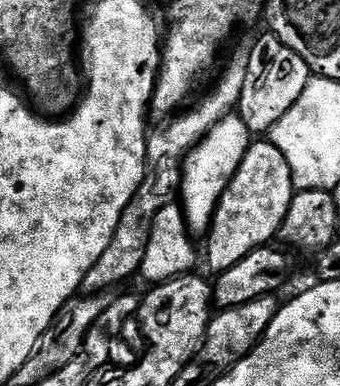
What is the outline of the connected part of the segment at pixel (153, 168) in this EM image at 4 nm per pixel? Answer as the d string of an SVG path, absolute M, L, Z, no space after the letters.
M242 49L242 51L235 52L229 68L225 71L225 76L214 85L213 92L202 103L195 104L196 102L194 102L188 110L178 114L172 122L165 125L170 125L170 127L165 127L162 131L155 132L154 135L152 132L148 136L149 148L145 154L147 164L145 180L139 185L135 197L131 197L131 201L115 229L115 237L111 237L111 245L107 245L103 257L99 257L99 261L95 261L95 265L81 283L82 292L105 293L101 291L107 290L108 287L117 287L124 279L129 279L132 275L136 276L140 272L155 217L161 209L178 198L181 190L181 172L185 166L186 155L205 138L205 134L214 125L223 121L236 108L243 89L243 80L247 78L248 60L248 50Z

